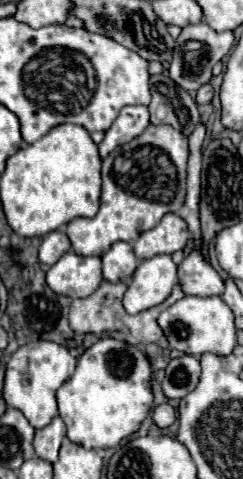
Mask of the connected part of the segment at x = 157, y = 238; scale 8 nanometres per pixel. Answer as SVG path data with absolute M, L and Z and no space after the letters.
M166 213L154 229L140 233L140 237L132 243L132 247L138 259L150 259L160 253L172 255L174 251L184 249L188 239L190 233L186 221L176 213Z

